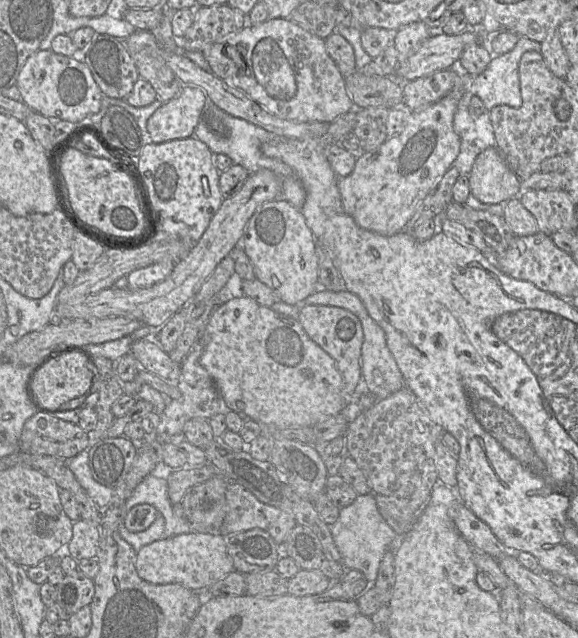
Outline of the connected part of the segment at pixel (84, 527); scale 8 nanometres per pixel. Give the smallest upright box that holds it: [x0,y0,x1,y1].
[68,520,100,562]

